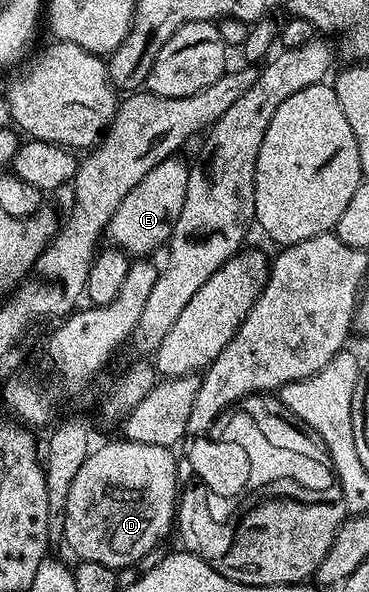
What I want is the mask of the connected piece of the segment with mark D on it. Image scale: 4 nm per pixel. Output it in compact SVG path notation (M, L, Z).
M118 439L109 441L90 452L89 458L79 467L75 479L71 479L71 491L67 491L66 529L64 543L70 545L82 561L103 563L119 570L138 561L153 547L164 542L175 525L179 500L179 482L176 469L178 458L172 448L155 447L151 443L135 443Z

